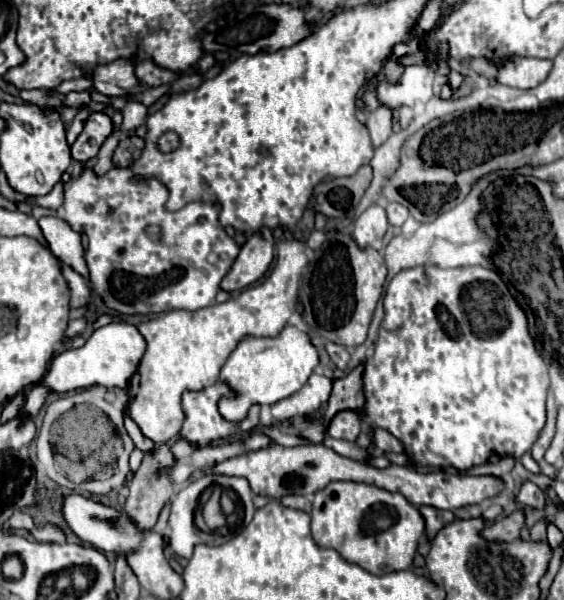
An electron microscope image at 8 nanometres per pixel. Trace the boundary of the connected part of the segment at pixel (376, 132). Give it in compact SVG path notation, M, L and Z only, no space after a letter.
M381 105L375 111L367 113L367 129L369 129L369 135L371 135L373 147L383 145L389 139L389 135L391 135L391 129L389 129L389 109Z

